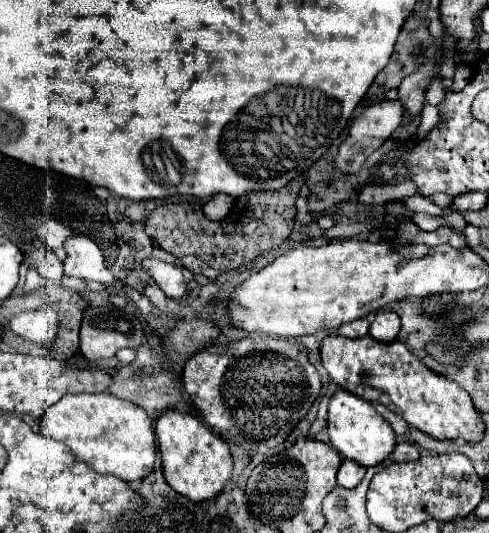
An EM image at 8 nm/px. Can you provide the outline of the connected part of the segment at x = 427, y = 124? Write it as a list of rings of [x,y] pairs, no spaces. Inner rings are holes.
[[[428,103],[424,104],[421,123],[417,128],[418,136],[424,136],[426,132],[432,130],[439,121],[438,110],[436,106],[432,106]]]

